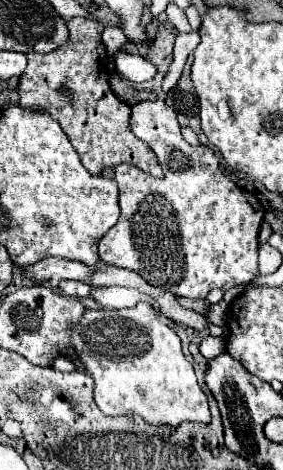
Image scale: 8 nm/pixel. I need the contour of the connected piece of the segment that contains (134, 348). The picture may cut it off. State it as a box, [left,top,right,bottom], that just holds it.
[70,303,212,427]

